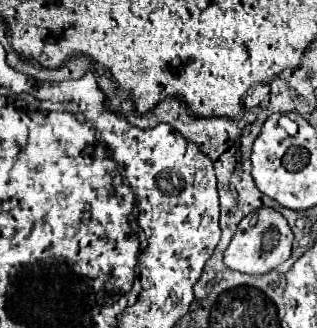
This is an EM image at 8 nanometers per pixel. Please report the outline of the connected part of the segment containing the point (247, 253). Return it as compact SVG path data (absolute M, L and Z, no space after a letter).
M264 208L260 212L254 212L252 216L246 216L238 224L232 242L224 252L224 264L236 272L260 276L260 274L268 274L276 266L286 262L290 258L290 248L292 248L292 230L288 222L280 212L272 208Z

